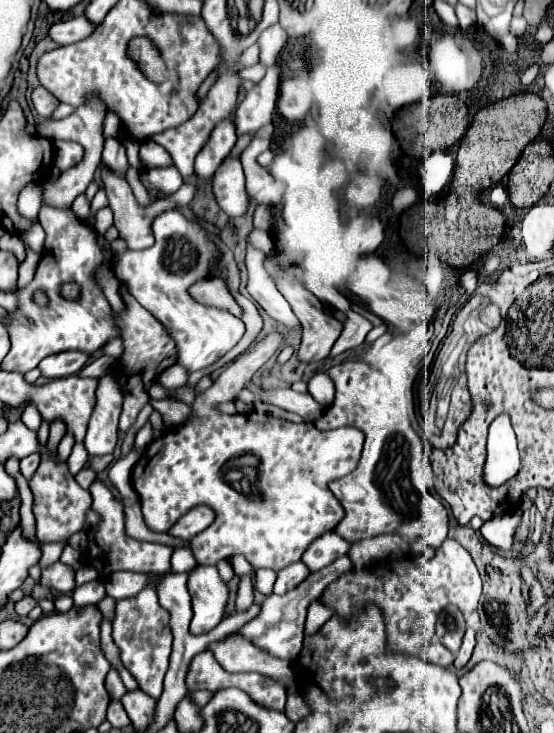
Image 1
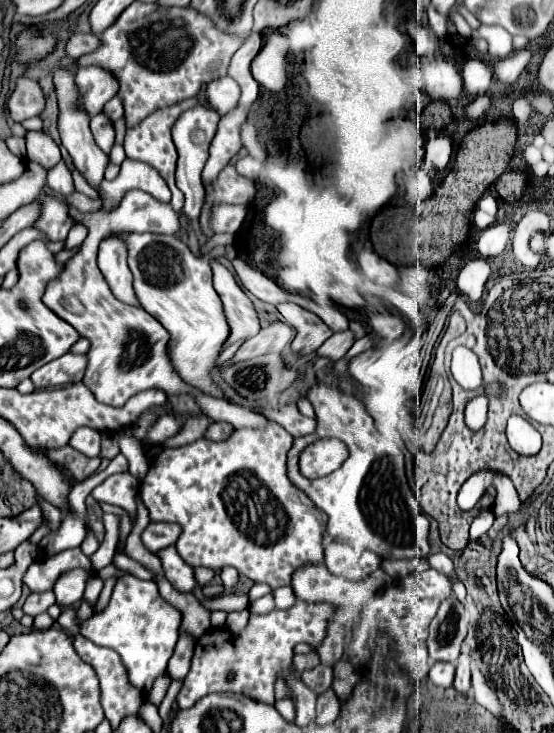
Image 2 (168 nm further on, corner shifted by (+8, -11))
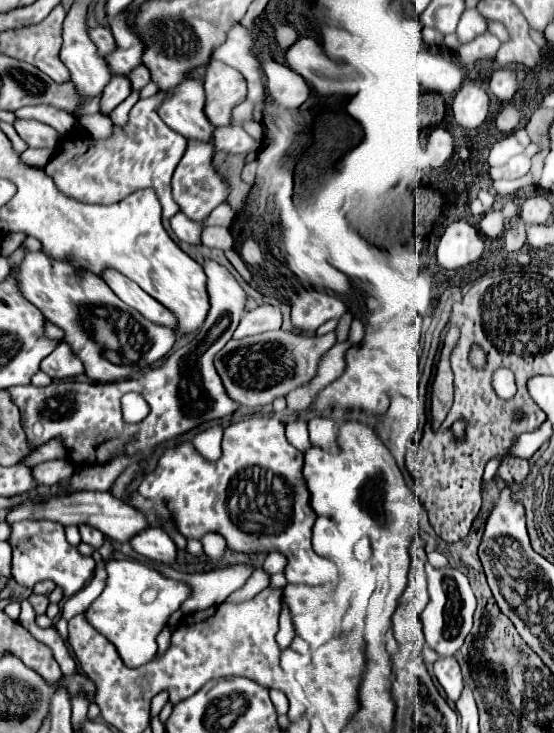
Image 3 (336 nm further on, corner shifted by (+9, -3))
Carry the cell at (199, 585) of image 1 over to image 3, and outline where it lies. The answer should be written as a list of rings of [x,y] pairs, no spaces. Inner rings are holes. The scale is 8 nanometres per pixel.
[[[148,527],[146,531],[136,533],[130,539],[130,545],[136,553],[152,559],[152,561],[162,561],[162,563],[174,563],[176,557],[176,545],[168,537],[166,531],[162,529],[152,529]]]

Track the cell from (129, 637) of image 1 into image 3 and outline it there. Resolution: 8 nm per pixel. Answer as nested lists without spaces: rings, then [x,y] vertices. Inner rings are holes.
[[[128,559],[108,561],[106,573],[106,587],[88,607],[86,619],[116,647],[126,667],[140,667],[158,651],[156,635],[166,625],[168,617],[190,595],[190,587],[174,579],[166,579],[156,569]]]

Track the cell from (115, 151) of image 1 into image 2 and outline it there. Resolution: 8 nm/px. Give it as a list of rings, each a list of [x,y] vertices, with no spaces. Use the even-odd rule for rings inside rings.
[[[95,115],[95,119],[91,121],[91,133],[93,133],[93,139],[97,143],[97,147],[103,151],[103,153],[111,153],[113,149],[113,143],[115,143],[115,131],[113,131],[113,123],[103,115]]]

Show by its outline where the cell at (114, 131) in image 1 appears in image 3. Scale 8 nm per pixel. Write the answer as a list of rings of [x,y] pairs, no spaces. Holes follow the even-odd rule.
[[[138,65],[136,69],[132,69],[130,71],[130,81],[132,81],[132,85],[134,85],[134,91],[136,89],[142,89],[144,85],[148,85],[152,79],[150,79],[150,69],[146,69],[144,65]]]

